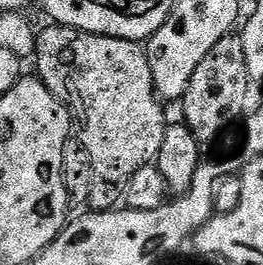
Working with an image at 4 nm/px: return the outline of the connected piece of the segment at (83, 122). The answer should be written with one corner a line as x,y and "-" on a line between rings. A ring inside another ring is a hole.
48,26
40,28
37,37
36,74
55,97
67,101
76,134
91,157
97,183
91,185
88,206
94,211
112,211
119,203
119,189
139,169
150,166
163,145
167,119
153,87
149,58
145,47
131,39

